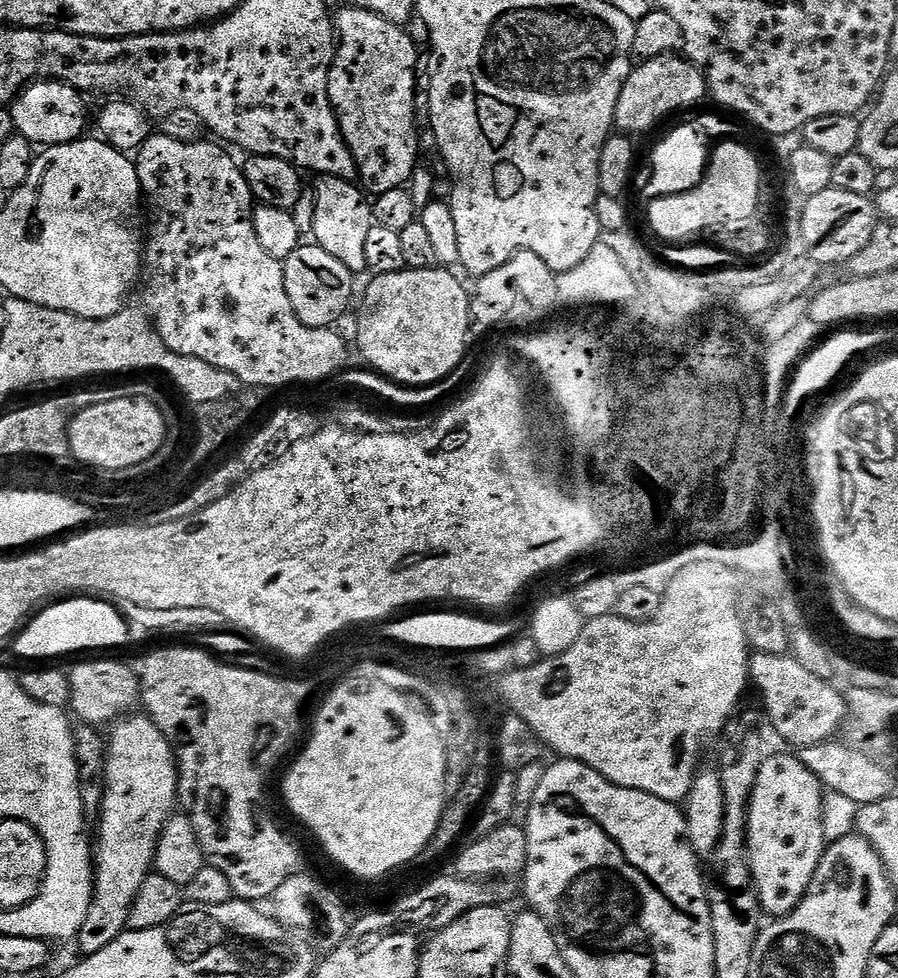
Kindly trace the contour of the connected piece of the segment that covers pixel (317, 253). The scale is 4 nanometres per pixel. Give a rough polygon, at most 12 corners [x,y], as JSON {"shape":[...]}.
{"shape":[[315,242],[282,263],[303,324],[332,328],[354,273]]}

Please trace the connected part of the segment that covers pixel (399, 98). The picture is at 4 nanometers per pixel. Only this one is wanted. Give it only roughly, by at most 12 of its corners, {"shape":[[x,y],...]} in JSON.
{"shape":[[365,8],[334,16],[328,97],[369,193],[420,156],[416,44]]}

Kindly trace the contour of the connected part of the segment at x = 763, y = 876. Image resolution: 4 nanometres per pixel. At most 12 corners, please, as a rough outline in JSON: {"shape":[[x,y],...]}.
{"shape":[[764,756],[748,803],[760,907],[790,914],[824,857],[826,789]]}

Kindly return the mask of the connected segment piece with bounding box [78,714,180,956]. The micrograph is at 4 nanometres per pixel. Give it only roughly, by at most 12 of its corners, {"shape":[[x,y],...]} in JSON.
{"shape":[[144,714],[107,741],[92,905],[98,954],[128,928],[178,808],[172,744]]}

